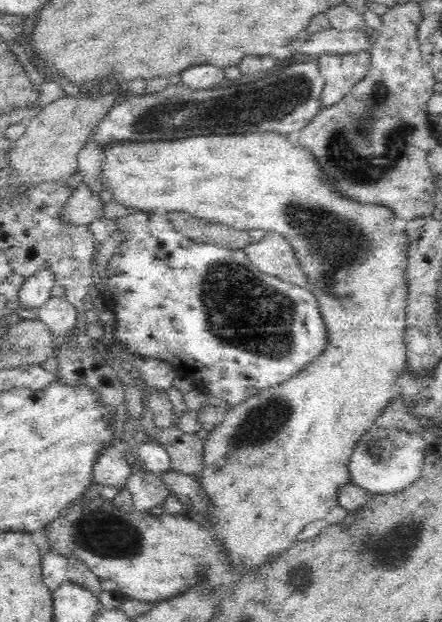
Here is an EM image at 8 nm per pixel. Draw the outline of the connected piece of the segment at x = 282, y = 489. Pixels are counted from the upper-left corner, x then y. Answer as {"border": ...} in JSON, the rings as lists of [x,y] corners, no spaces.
{"border":[[[256,131],[245,133],[213,134],[192,136],[188,140],[172,140],[157,142],[110,144],[106,146],[102,158],[102,174],[100,179],[103,187],[112,191],[113,199],[124,205],[124,207],[137,208],[142,211],[154,210],[167,213],[169,211],[184,211],[191,215],[202,217],[208,222],[216,224],[226,224],[240,231],[272,230],[278,235],[284,236],[285,240],[292,245],[296,258],[306,275],[306,286],[318,302],[319,314],[321,314],[323,326],[325,326],[326,342],[320,356],[314,357],[306,363],[298,372],[292,373],[286,380],[275,385],[268,385],[254,396],[243,400],[240,404],[228,409],[220,424],[215,429],[209,431],[205,438],[206,445],[204,451],[204,465],[206,470],[198,476],[198,481],[206,487],[208,497],[212,499],[214,508],[210,512],[208,522],[210,530],[222,539],[228,555],[232,557],[230,561],[236,561],[238,565],[244,565],[244,574],[253,571],[256,567],[270,561],[270,556],[282,552],[282,548],[288,548],[296,541],[304,527],[315,520],[325,519],[327,513],[338,506],[338,492],[342,486],[351,483],[350,480],[350,458],[359,444],[359,440],[382,414],[394,399],[398,397],[398,378],[404,374],[406,368],[406,344],[404,344],[404,332],[406,332],[406,298],[408,298],[408,250],[410,250],[410,236],[406,230],[398,230],[394,226],[396,213],[392,207],[382,204],[371,204],[371,202],[361,202],[357,198],[351,198],[338,190],[328,174],[324,172],[322,164],[318,158],[306,148],[298,144],[290,144],[292,136],[278,131]]]}

